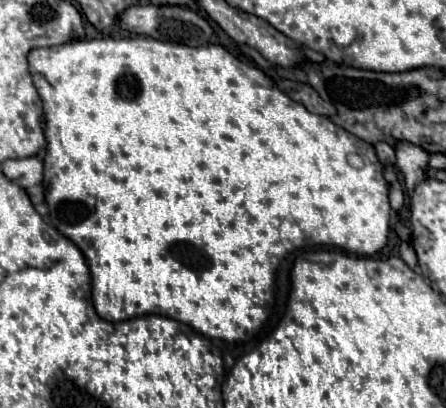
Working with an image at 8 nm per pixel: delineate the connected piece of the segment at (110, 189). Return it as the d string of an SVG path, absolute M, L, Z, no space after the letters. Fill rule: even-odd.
M147 36L99 40L83 38L59 46L33 48L27 60L45 114L47 152L43 158L43 188L49 222L83 252L91 273L91 302L103 320L123 322L147 314L159 314L189 324L207 338L239 342L253 336L267 320L267 306L273 302L275 270L279 260L283 260L283 256L291 250L303 246L337 246L347 252L371 256L387 244L391 220L391 206L387 198L389 186L373 146L333 124L329 118L313 114L305 106L293 102L275 86L271 78L227 52L223 46L209 44L191 48Z

